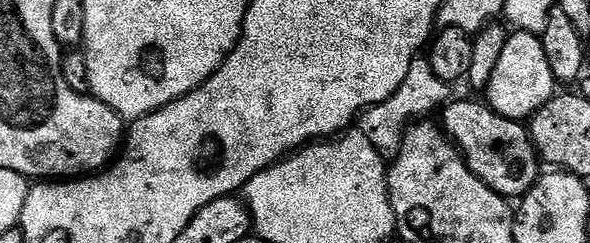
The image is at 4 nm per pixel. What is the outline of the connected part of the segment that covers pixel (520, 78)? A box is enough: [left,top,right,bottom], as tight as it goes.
[485,31,557,122]

